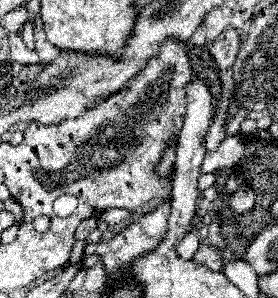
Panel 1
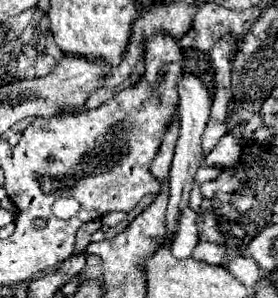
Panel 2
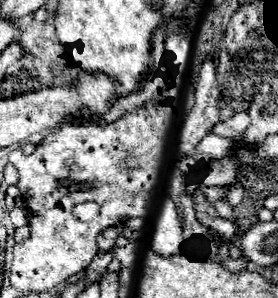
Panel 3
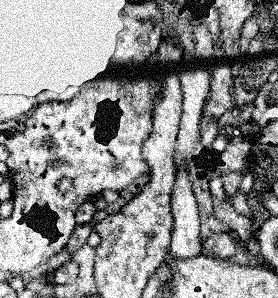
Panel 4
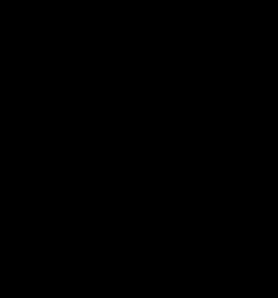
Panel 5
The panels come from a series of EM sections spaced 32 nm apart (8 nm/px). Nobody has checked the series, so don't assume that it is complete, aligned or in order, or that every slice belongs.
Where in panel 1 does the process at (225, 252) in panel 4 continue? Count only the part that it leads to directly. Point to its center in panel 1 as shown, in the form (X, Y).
(206, 256)

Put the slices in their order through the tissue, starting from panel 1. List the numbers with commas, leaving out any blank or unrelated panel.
1, 2, 3, 4

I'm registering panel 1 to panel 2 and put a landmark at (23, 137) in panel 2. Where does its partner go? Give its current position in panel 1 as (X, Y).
(23, 140)

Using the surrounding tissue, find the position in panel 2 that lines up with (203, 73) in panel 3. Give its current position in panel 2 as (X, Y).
(218, 78)

